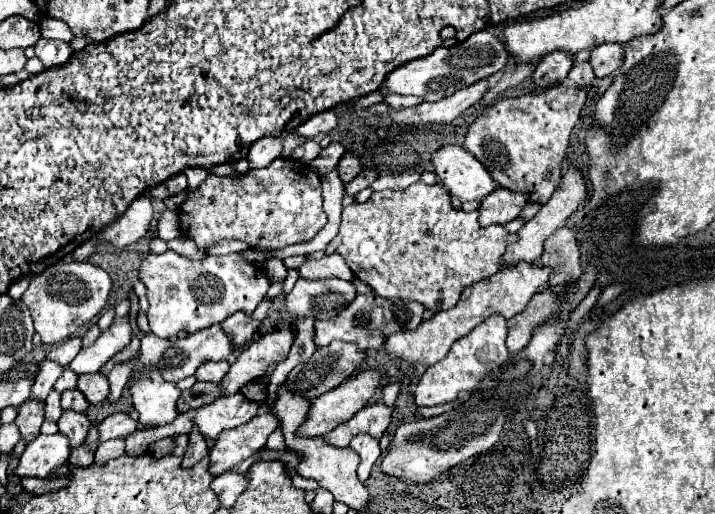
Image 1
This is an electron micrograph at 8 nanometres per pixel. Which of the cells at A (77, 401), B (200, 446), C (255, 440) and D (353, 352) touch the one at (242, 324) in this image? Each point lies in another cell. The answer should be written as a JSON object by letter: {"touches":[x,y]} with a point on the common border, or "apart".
{"A":"apart","B":"apart","C":"apart","D":"apart"}

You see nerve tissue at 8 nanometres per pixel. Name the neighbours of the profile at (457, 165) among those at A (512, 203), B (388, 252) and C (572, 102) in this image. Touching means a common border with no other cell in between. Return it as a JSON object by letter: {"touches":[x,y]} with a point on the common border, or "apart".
{"A":{"touches":[489,192]},"B":{"touches":[445,188]},"C":{"touches":[482,163]}}

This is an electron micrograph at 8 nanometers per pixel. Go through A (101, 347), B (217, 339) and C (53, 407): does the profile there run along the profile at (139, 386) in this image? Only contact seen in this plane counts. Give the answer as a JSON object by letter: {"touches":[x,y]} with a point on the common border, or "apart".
{"A":"apart","B":{"touches":[158,370]},"C":"apart"}

